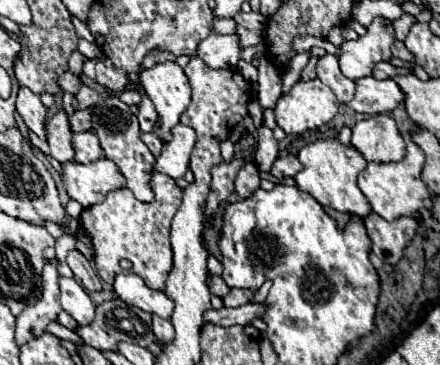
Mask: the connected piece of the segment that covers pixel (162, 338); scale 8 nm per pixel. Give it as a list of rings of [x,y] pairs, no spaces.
[[[152,315],[152,331],[154,331],[158,343],[168,343],[168,341],[172,341],[172,337],[174,337],[174,327],[172,327],[172,323],[170,323],[168,319],[156,317],[156,315]]]

